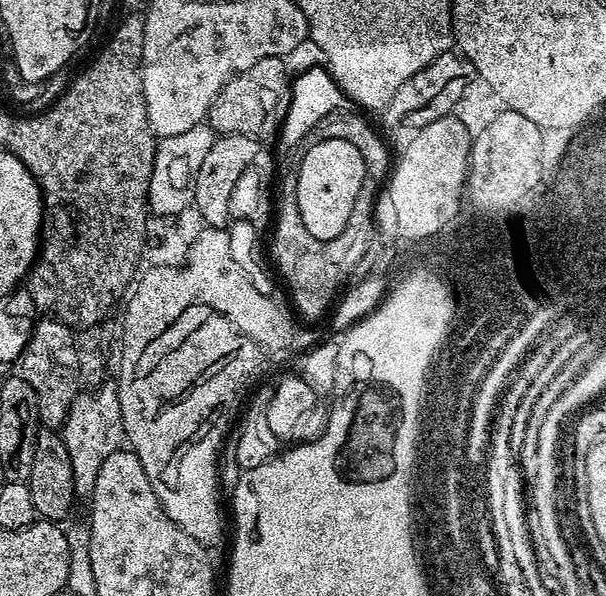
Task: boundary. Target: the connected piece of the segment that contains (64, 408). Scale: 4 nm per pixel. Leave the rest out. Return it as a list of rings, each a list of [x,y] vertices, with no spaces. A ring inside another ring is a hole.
[[[43,316],[34,323],[29,340],[18,359],[18,373],[37,392],[37,412],[46,429],[59,430],[67,421],[71,406],[81,393],[79,381],[84,381],[84,363],[79,356],[80,343],[75,343],[76,331],[54,316]]]

